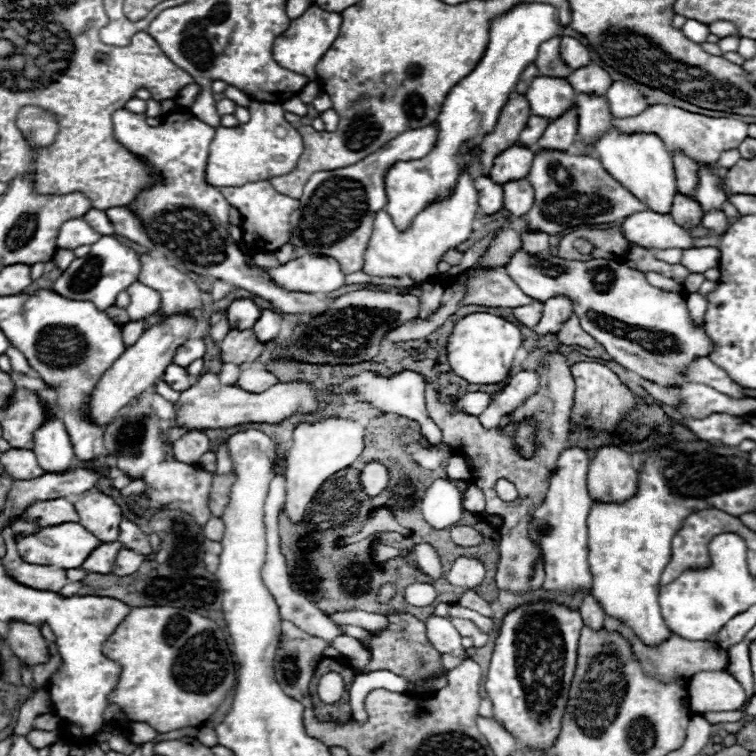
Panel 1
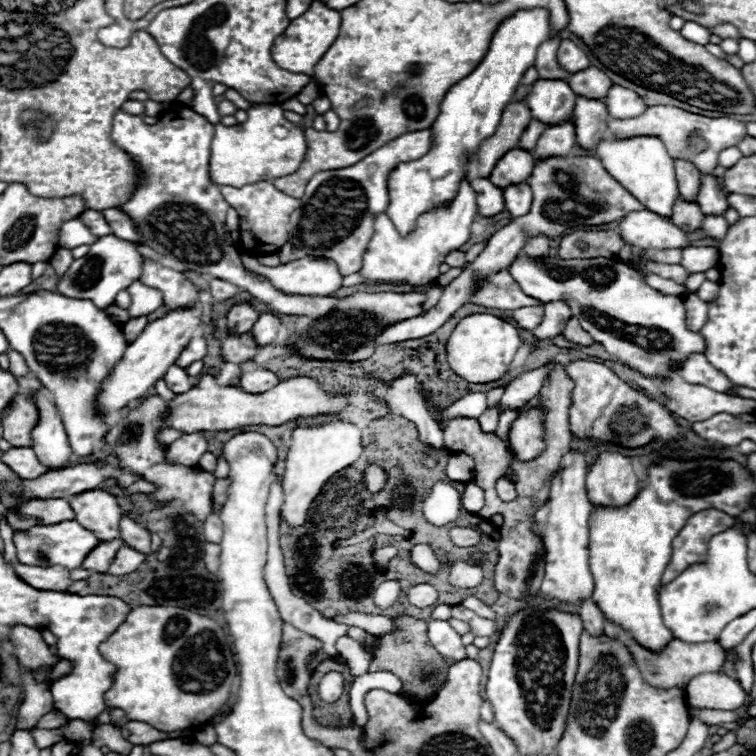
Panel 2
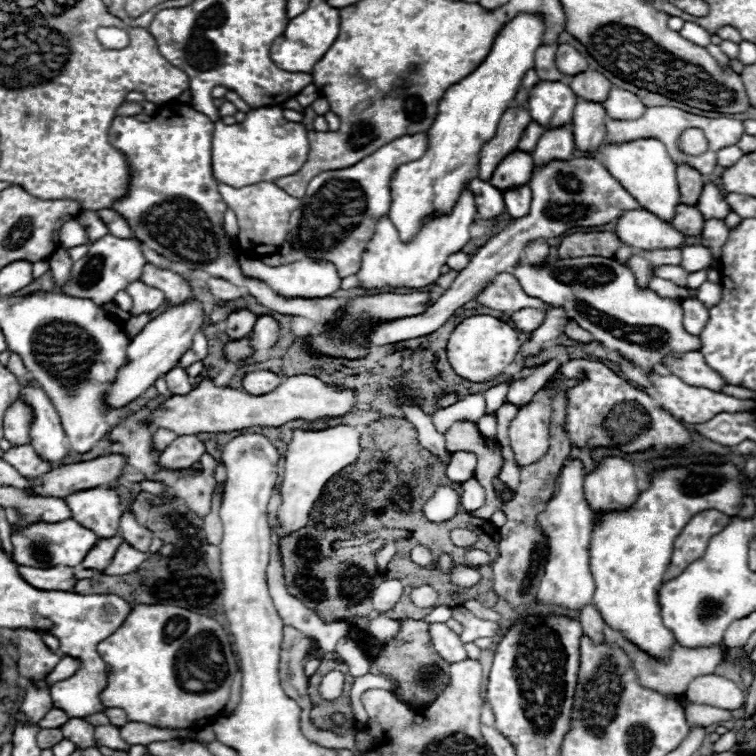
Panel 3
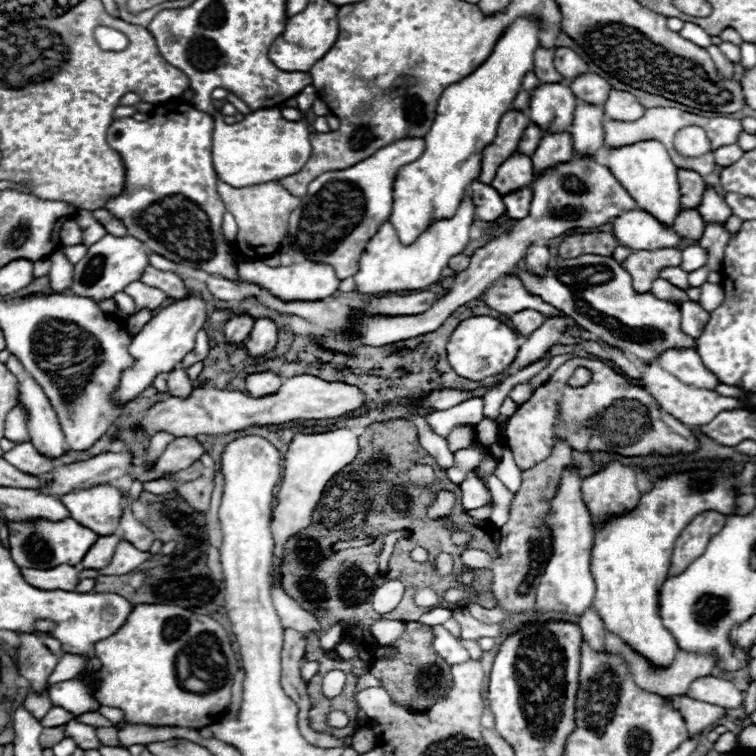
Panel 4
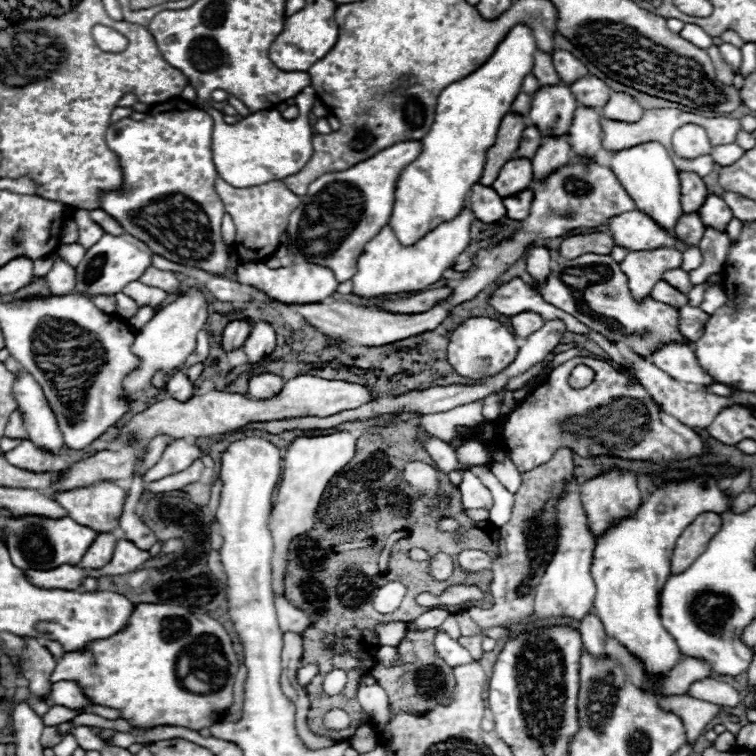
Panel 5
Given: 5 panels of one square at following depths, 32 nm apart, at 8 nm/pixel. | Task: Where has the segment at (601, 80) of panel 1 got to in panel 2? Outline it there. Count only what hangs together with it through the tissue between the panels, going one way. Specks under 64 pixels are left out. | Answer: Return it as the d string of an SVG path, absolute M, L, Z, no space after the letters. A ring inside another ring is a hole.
M586 68L572 74L568 84L578 96L594 96L594 100L604 100L612 86L610 78L598 68Z

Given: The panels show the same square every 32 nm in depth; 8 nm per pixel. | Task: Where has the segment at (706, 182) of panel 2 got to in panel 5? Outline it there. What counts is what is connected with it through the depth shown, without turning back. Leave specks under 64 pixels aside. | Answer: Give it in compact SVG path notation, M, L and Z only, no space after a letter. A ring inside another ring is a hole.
M708 194L700 208L700 220L704 222L704 226L712 226L712 228L724 232L728 222L732 220L732 212L730 212L730 208L726 208L726 204L720 196Z

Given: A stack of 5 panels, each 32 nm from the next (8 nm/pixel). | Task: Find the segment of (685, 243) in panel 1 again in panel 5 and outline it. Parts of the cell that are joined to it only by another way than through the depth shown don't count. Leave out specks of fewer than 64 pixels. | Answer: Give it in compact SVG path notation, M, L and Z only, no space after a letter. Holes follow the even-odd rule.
M638 210L610 218L608 232L612 234L616 246L628 250L650 250L650 248L672 246L676 242L674 234L662 232L662 228L650 216Z

